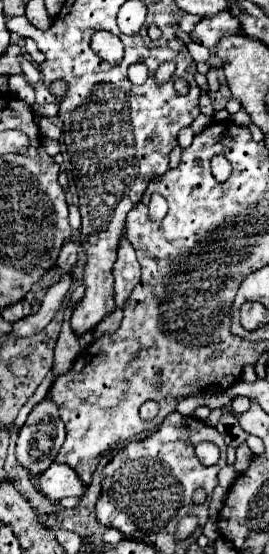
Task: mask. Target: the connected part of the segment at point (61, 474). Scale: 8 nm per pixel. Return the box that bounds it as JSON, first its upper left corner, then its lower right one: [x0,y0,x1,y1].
[35,462,87,504]

